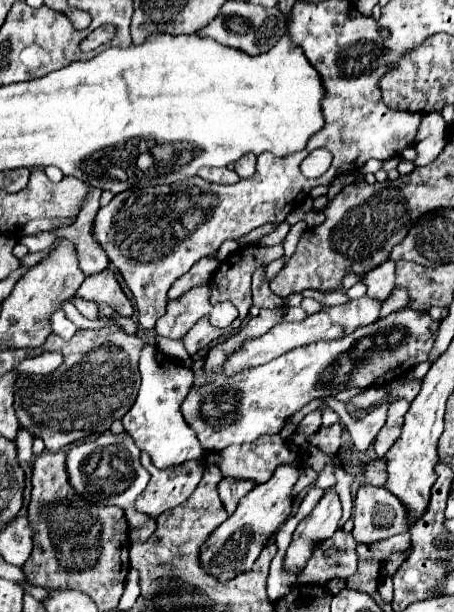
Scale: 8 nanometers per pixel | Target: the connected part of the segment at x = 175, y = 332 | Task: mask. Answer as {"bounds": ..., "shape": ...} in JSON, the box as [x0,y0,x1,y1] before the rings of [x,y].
{"bounds":[156,285,210,339],"shape":[[[198,285],[188,289],[182,297],[170,299],[166,313],[156,321],[156,333],[168,339],[180,339],[190,327],[204,315],[210,313],[210,285]]]}

